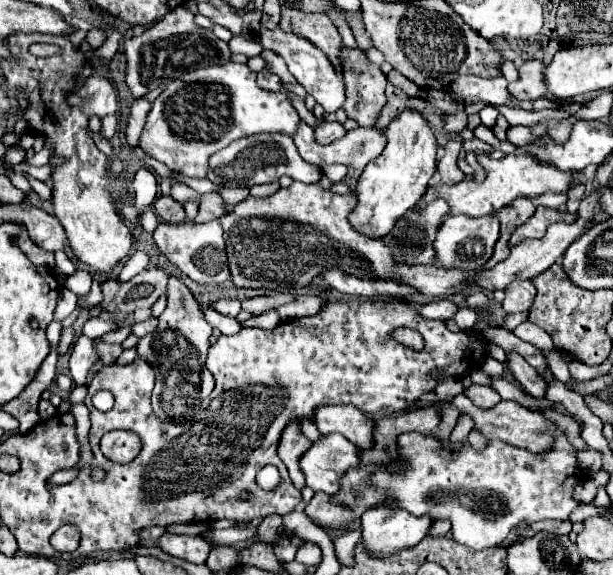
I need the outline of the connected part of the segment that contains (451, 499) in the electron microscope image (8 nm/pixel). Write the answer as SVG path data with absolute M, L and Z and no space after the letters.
M550 421L546 427L554 437L554 449L546 453L532 455L530 451L524 449L504 449L502 441L490 441L484 451L474 451L470 445L462 447L458 453L452 453L448 449L438 449L438 441L430 435L420 435L420 433L404 433L398 439L398 463L404 463L404 469L400 473L368 473L364 467L350 469L340 483L338 495L324 495L316 493L314 499L306 505L306 515L324 527L330 529L340 529L348 527L356 519L362 517L362 513L378 503L392 503L398 507L404 507L412 515L420 517L424 513L432 515L434 519L450 519L452 521L452 535L454 541L470 547L470 549L488 549L488 547L498 547L500 543L506 541L510 531L522 523L534 523L542 519L558 519L564 521L568 515L578 507L578 501L572 497L574 485L580 481L578 477L578 463L576 463L576 449L566 441L564 431Z

